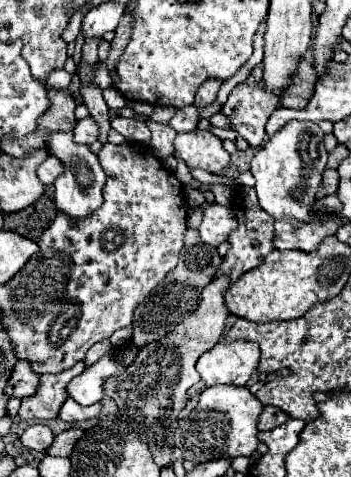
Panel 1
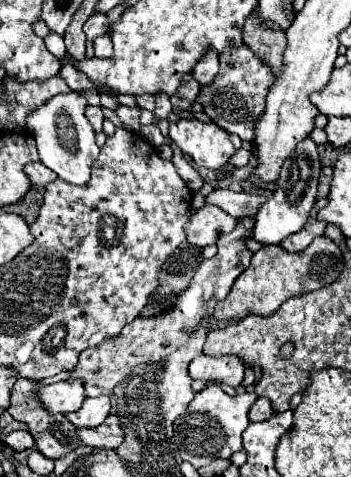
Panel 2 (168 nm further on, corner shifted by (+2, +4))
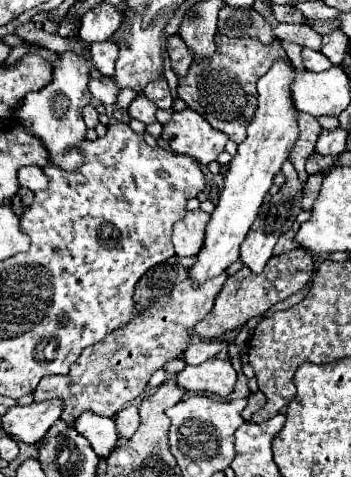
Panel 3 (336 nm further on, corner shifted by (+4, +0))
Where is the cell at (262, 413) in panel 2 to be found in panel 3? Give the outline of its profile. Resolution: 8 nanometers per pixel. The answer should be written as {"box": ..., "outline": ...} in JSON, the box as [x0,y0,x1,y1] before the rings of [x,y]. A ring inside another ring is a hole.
{"box":[243,391,265,421],"outline":[[[255,391],[255,393],[249,393],[249,397],[247,397],[247,405],[245,405],[245,409],[243,409],[243,419],[245,421],[249,421],[251,419],[251,415],[255,413],[255,411],[259,411],[261,407],[265,405],[265,395],[261,393],[261,391]]]}

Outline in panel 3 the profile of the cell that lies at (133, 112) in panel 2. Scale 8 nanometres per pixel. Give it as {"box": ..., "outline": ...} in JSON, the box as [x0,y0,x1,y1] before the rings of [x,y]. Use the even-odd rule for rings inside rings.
{"box":[127,93,157,125],"outline":[[[143,93],[129,105],[127,111],[129,111],[129,115],[133,115],[133,117],[139,119],[139,121],[143,121],[145,125],[155,123],[155,111],[157,111],[157,107],[155,107],[155,103],[149,101]]]}

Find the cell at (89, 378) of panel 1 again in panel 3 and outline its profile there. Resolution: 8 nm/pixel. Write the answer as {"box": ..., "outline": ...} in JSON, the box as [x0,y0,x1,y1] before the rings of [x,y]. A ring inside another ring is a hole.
{"box":[1,399,63,443],"outline":[[[51,399],[45,403],[31,403],[27,407],[9,407],[9,411],[1,417],[1,429],[23,443],[37,443],[45,437],[49,427],[61,417],[63,405],[59,399]]]}

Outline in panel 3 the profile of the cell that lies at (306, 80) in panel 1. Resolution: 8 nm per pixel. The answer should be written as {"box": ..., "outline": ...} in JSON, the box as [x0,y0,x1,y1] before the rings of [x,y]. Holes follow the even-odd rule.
{"box":[217,5,275,43],"outline":[[[225,5],[219,11],[219,25],[217,25],[221,35],[245,35],[245,37],[255,37],[263,43],[275,41],[271,25],[253,9],[253,7],[231,7]]]}

